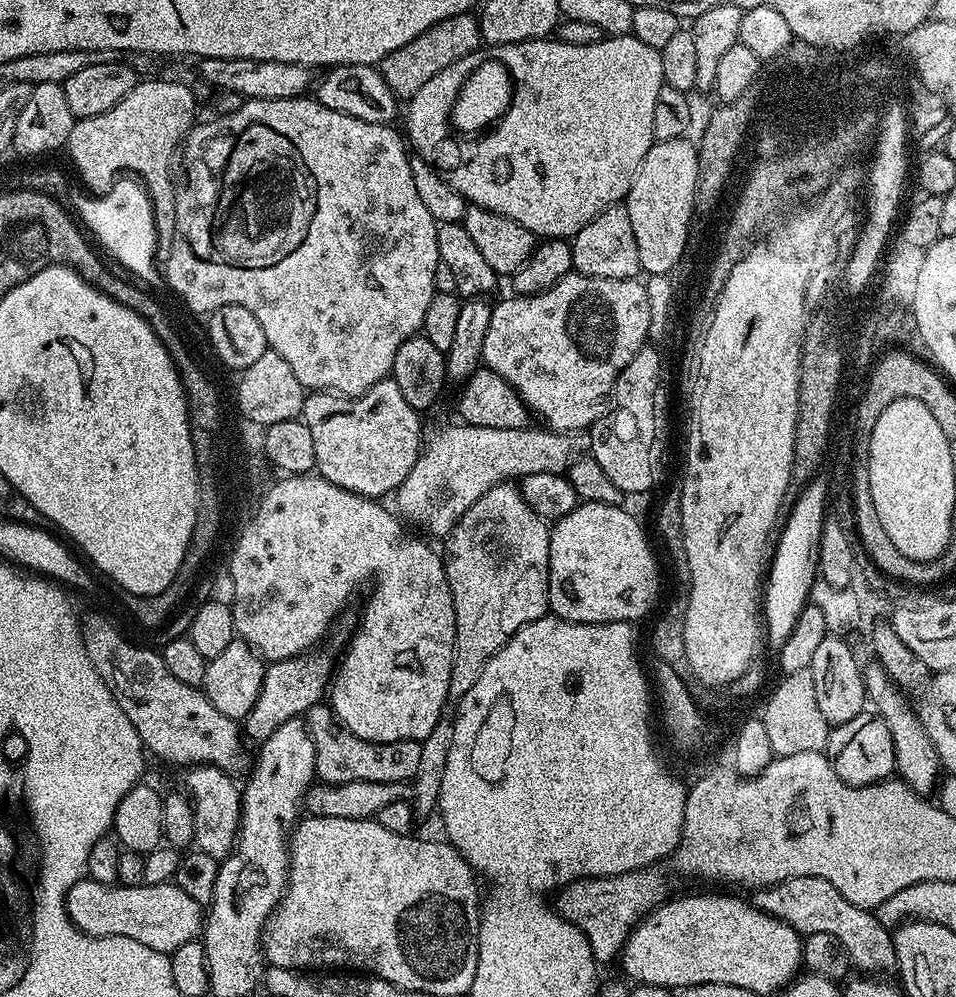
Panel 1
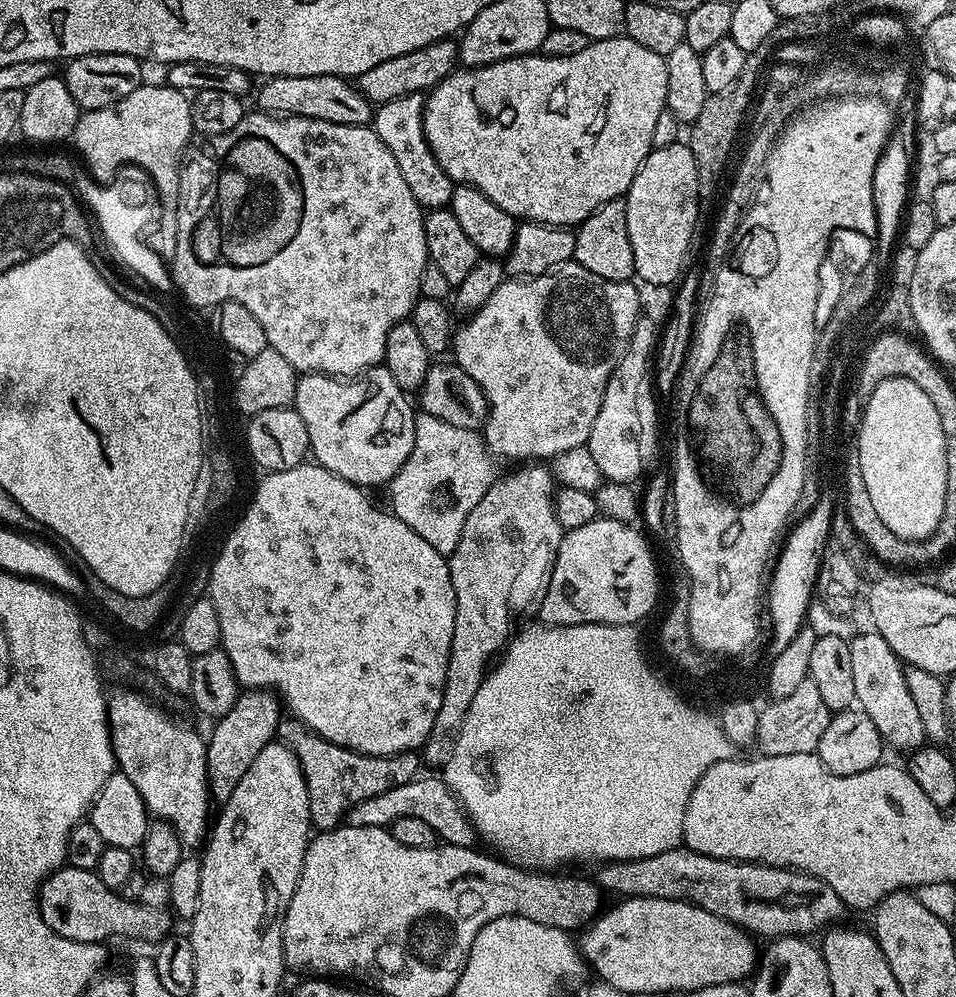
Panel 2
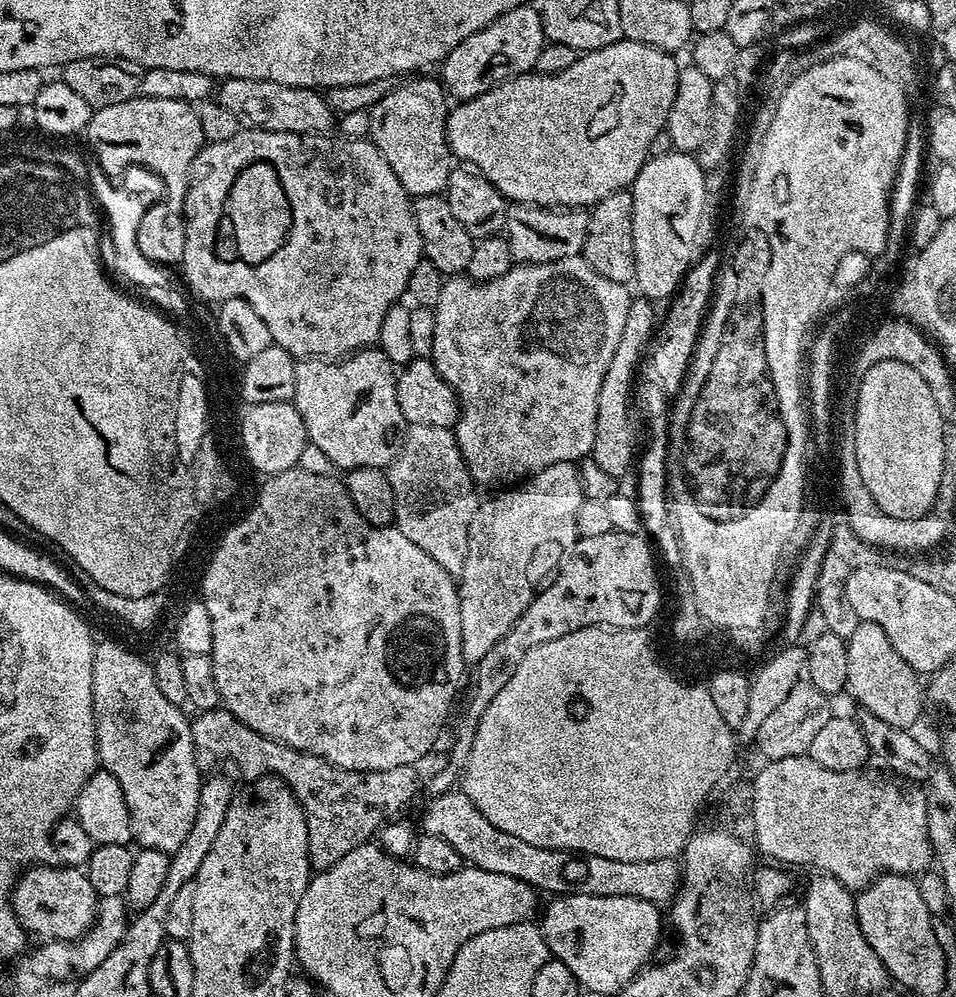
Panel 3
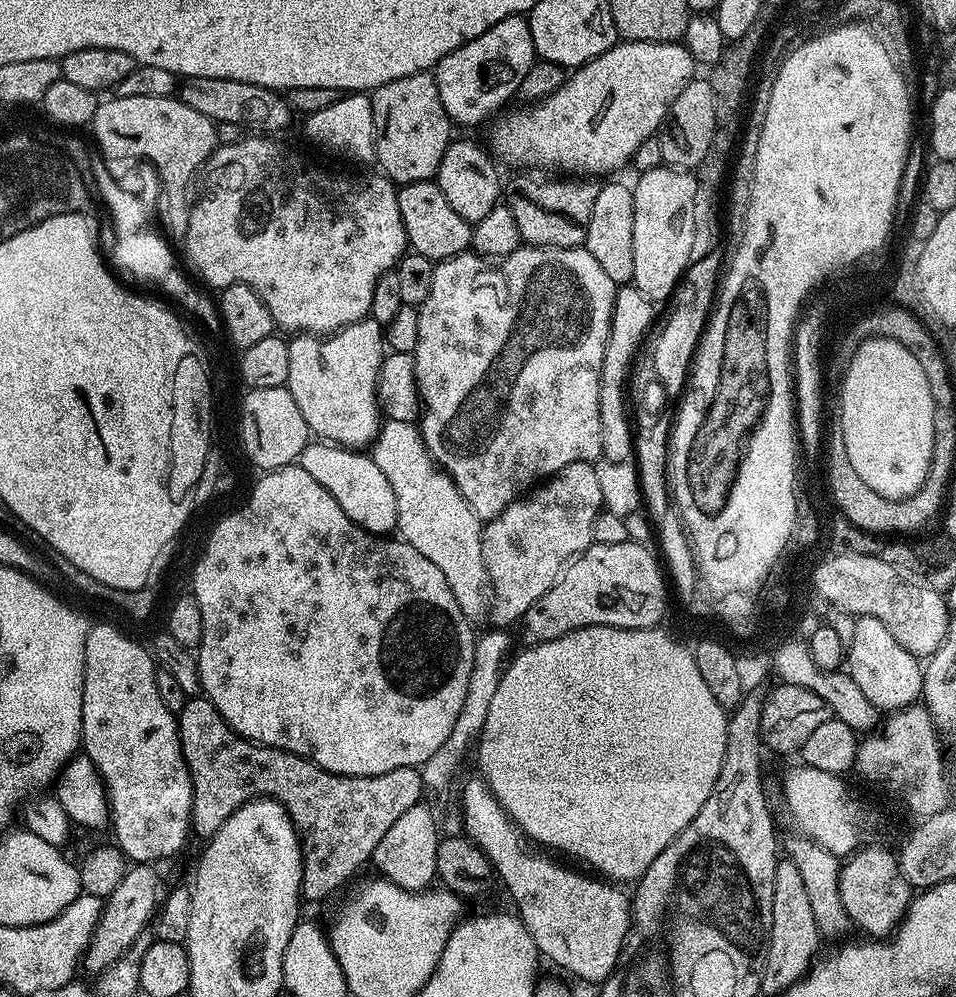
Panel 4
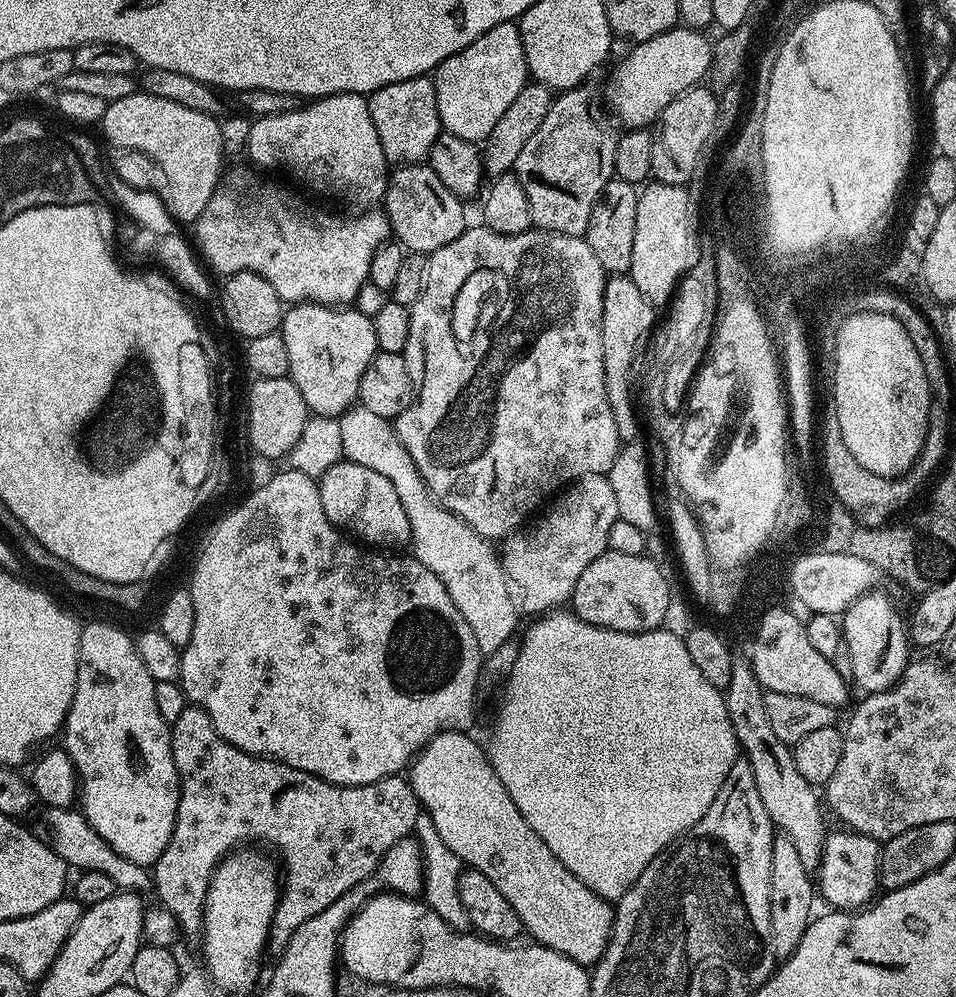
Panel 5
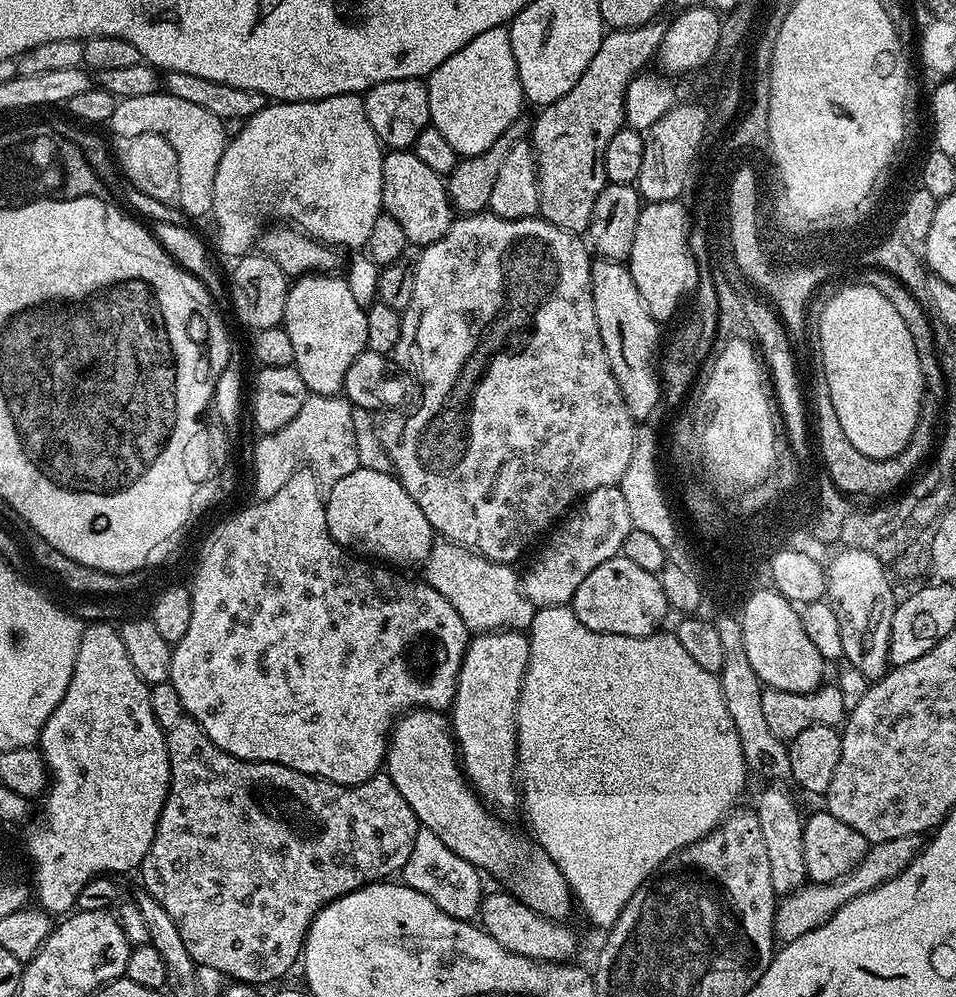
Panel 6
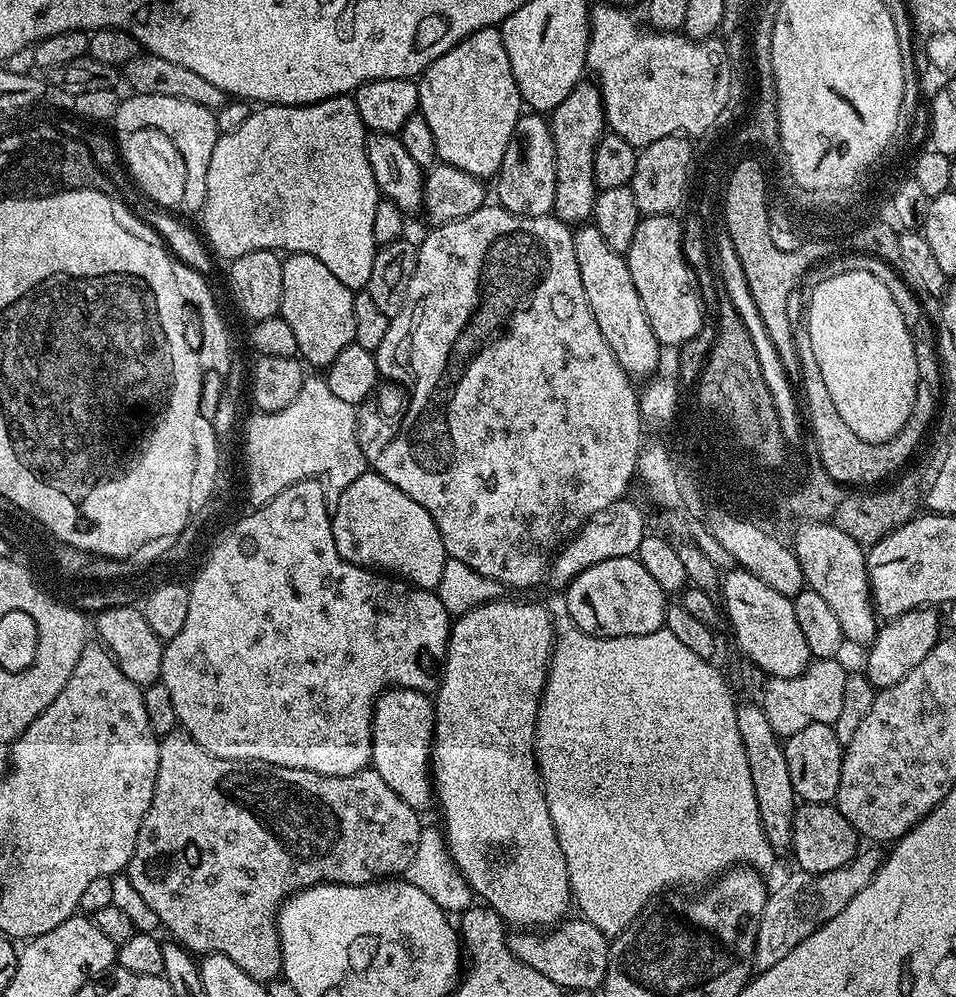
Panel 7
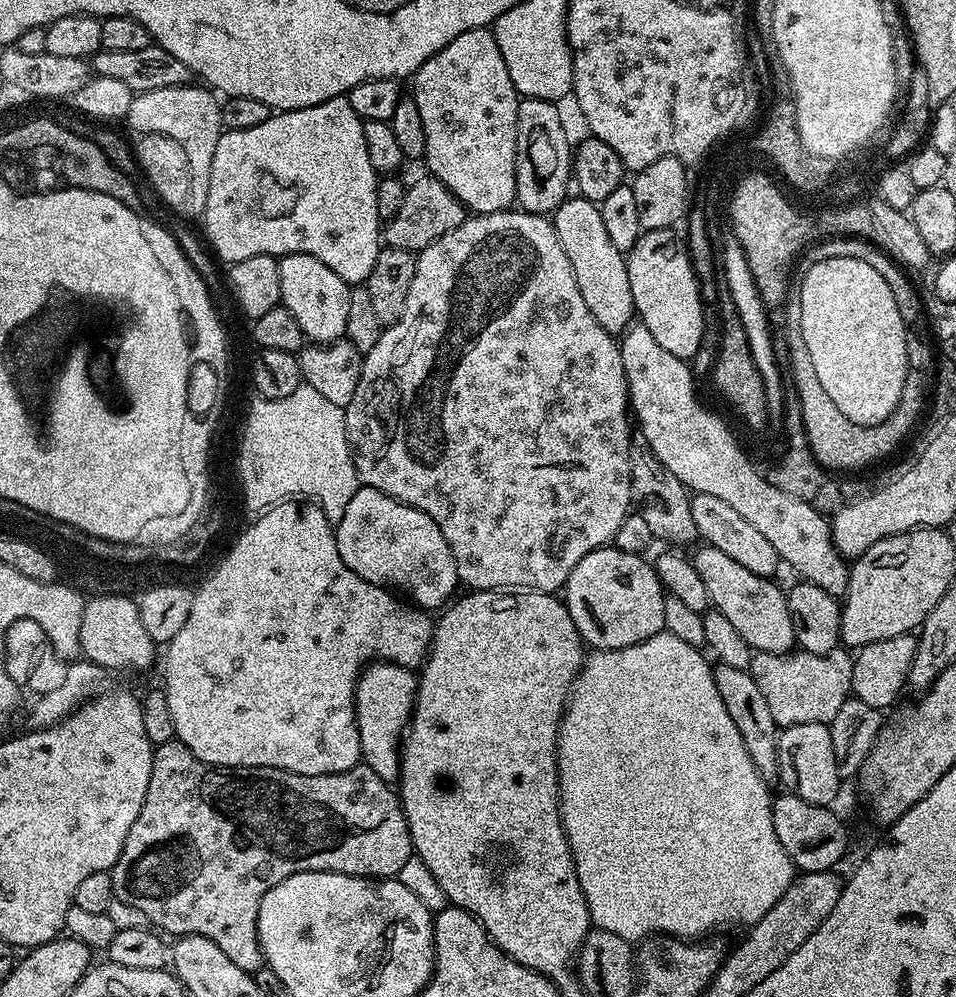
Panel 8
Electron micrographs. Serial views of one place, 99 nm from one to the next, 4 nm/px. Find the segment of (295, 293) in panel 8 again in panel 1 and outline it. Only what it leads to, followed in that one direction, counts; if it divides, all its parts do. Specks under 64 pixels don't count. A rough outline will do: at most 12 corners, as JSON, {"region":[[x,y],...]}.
{"region":[[392,379],[305,395],[315,471],[395,493],[420,456],[420,416]]}

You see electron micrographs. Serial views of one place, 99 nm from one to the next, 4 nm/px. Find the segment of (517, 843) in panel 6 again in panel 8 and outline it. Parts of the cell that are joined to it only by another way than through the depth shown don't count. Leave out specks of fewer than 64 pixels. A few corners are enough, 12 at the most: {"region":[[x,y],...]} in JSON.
{"region":[[389,660],[356,681],[362,762],[400,778],[418,676]]}

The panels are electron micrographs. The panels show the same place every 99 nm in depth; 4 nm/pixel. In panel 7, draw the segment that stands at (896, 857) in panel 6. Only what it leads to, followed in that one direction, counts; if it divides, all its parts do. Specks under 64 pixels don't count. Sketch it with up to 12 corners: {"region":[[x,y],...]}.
{"region":[[882,852],[826,874],[792,870],[769,891],[752,951],[757,973],[846,910]]}

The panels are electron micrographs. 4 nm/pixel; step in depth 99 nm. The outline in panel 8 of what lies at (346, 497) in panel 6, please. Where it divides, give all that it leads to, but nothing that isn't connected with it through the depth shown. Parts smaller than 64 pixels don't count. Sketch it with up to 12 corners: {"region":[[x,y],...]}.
{"region":[[362,486],[334,531],[358,578],[425,610],[457,595],[434,518]]}

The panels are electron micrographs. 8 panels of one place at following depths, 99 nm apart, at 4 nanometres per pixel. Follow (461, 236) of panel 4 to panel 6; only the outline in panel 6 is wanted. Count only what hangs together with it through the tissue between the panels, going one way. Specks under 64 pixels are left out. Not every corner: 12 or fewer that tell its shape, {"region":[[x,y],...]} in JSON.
{"region":[[412,150],[382,162],[383,211],[409,245],[454,219],[445,177]]}

